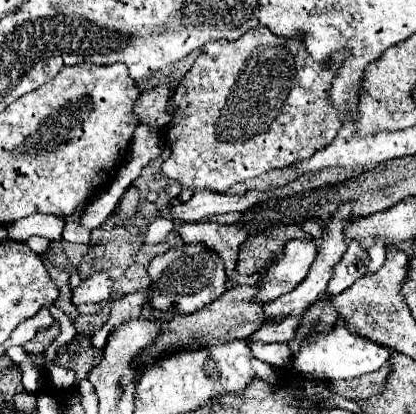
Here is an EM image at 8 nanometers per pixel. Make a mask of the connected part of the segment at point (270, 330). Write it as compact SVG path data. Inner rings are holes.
M289 315L279 323L263 325L263 329L255 331L249 339L263 343L289 343L295 337L295 329L299 327L299 321L303 321L303 315Z

